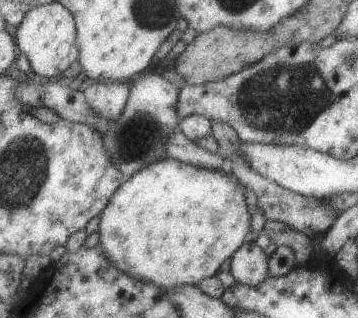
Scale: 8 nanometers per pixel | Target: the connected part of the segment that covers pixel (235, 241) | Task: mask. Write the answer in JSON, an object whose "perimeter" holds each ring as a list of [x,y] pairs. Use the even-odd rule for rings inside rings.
{"perimeter":[[[166,158],[155,161],[152,165],[138,171],[130,179],[124,181],[117,193],[113,195],[109,206],[103,211],[100,217],[98,233],[100,233],[99,243],[107,251],[107,254],[114,260],[115,264],[126,273],[135,278],[140,278],[149,282],[154,282],[158,287],[164,290],[176,287],[177,285],[193,285],[198,286],[199,283],[213,275],[218,275],[224,261],[232,259],[234,253],[248,242],[250,227],[252,227],[253,211],[248,209],[248,201],[246,201],[246,187],[232,173],[232,169],[207,168],[206,166],[197,166],[187,164],[176,158]]]}

